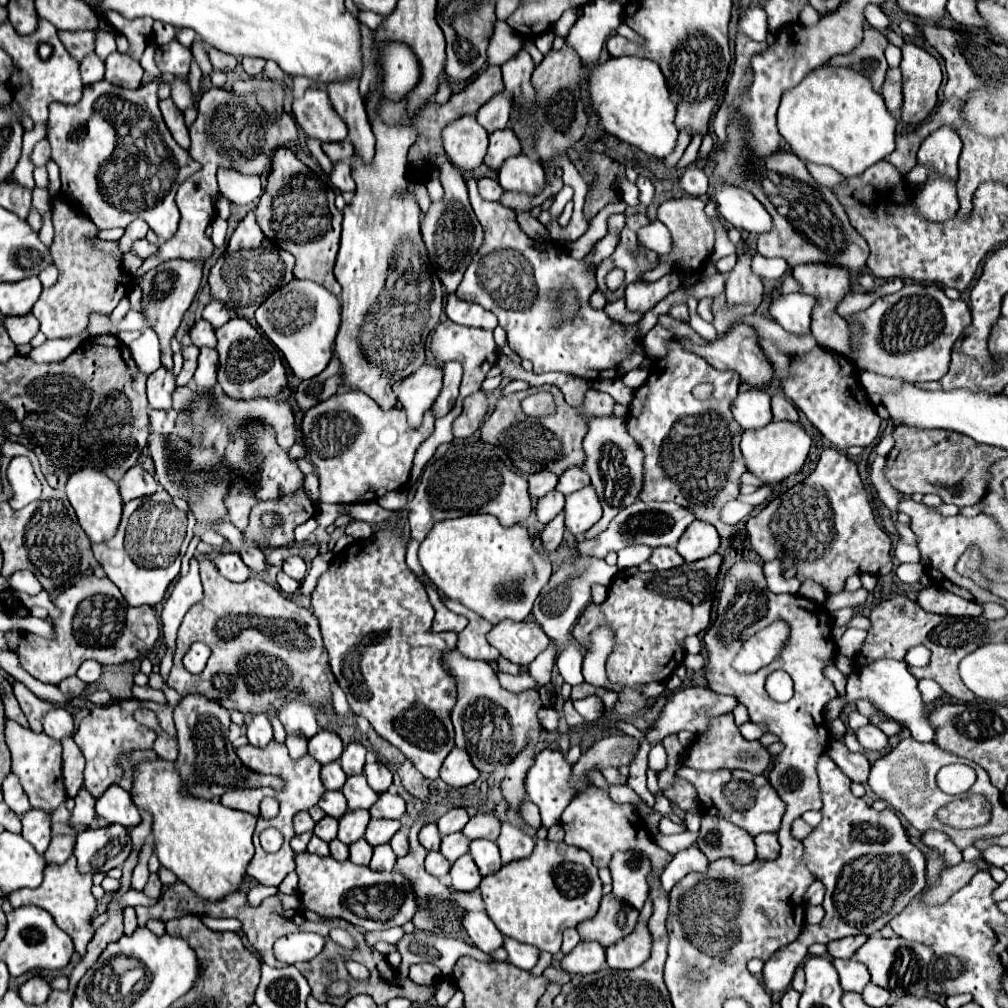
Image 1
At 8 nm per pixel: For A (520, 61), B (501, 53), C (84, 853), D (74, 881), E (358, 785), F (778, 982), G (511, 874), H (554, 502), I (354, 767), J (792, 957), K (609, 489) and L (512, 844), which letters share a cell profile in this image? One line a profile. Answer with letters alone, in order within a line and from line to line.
A
B
C
D
E
F J
G
H
I
K
L

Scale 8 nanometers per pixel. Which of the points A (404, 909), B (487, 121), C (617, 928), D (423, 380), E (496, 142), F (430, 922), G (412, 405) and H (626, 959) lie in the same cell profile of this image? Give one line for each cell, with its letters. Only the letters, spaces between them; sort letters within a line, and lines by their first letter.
A
B
C
D G
E
F
H

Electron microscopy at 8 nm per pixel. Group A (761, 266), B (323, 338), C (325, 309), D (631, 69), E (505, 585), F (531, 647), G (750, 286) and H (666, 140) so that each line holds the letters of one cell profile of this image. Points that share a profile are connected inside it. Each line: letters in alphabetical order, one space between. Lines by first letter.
A
B C
D H
E
F
G

